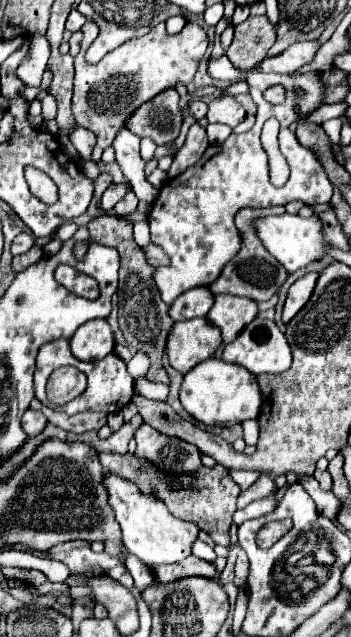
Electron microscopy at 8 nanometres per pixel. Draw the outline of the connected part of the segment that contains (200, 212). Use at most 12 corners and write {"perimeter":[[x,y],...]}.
{"perimeter":[[263,124],[232,133],[151,204],[167,304],[213,284],[243,240],[241,206],[331,200],[317,152],[281,126],[271,184]]}

